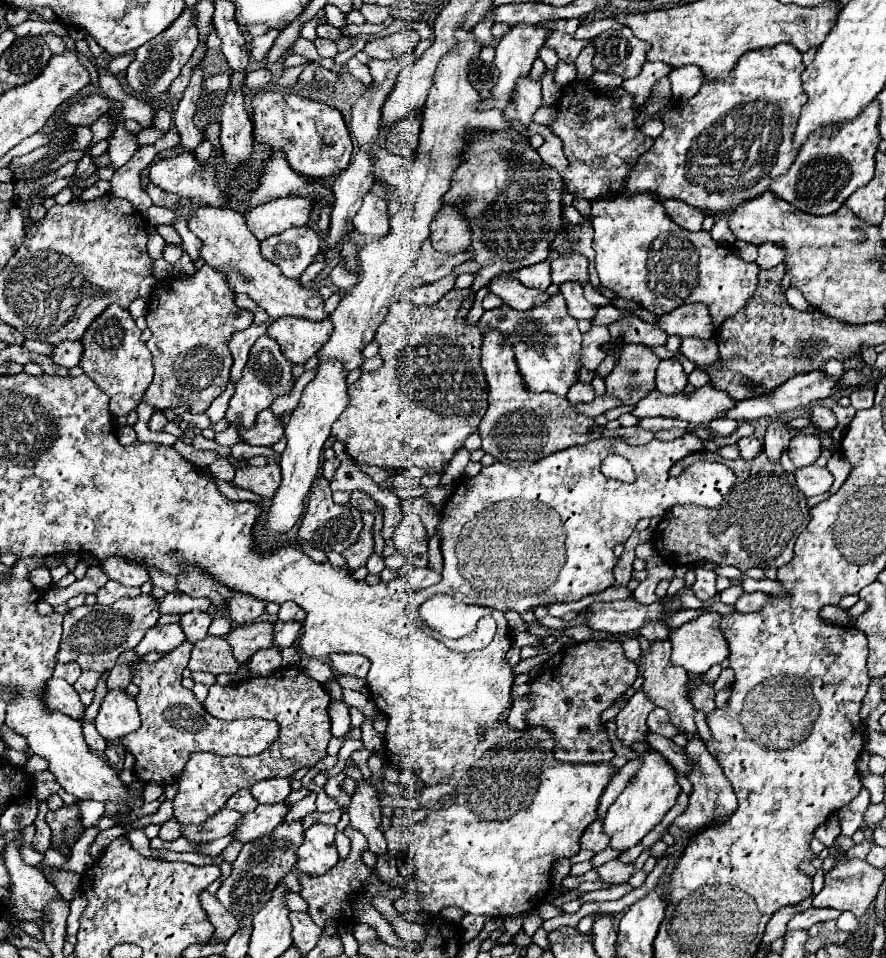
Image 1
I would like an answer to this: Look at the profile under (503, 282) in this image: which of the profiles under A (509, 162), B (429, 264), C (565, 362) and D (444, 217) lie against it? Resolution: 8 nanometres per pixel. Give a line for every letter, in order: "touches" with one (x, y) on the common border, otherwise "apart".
A: touches (497, 276)
B: apart
C: touches (526, 310)
D: apart

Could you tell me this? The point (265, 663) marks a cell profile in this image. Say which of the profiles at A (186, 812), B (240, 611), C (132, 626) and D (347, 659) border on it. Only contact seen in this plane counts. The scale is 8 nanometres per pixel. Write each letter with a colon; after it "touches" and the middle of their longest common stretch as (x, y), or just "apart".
A: touches (268, 674)
B: apart
C: apart
D: apart

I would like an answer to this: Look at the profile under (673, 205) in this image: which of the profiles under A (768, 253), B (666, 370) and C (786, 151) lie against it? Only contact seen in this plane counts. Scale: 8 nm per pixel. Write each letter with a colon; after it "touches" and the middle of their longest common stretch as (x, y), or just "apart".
A: apart
B: apart
C: touches (685, 202)

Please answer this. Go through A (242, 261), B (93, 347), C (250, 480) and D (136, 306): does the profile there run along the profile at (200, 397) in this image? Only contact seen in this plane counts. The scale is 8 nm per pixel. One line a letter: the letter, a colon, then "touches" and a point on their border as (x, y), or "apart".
A: touches (224, 275)
B: touches (153, 368)
C: apart
D: touches (148, 307)

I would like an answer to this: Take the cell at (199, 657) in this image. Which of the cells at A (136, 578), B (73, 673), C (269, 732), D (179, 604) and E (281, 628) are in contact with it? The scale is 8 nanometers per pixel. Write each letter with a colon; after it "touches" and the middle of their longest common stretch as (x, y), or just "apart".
A: apart
B: apart
C: touches (190, 655)
D: apart
E: apart

